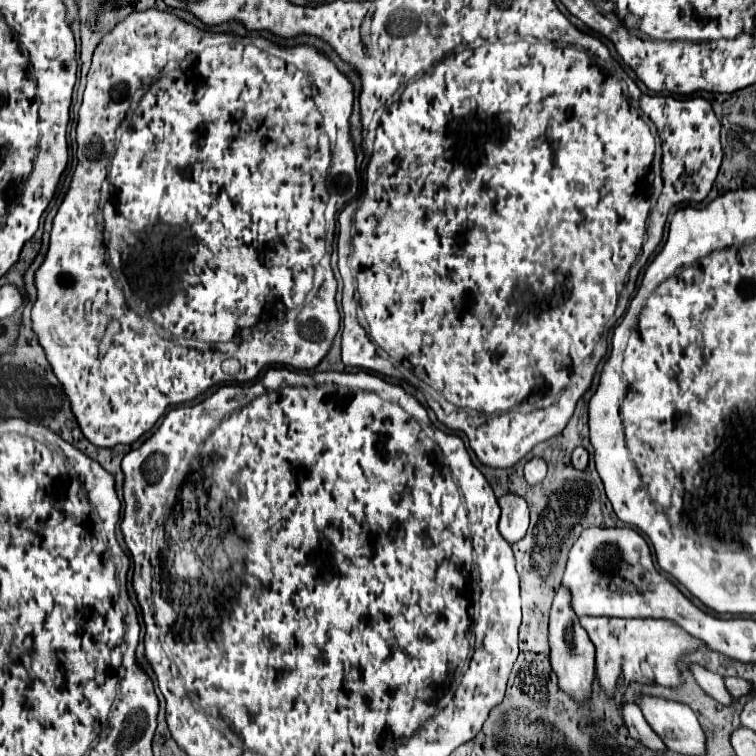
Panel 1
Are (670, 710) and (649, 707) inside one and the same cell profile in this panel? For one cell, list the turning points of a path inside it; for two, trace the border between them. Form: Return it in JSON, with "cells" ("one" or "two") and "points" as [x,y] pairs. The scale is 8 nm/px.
{"cells":"one","points":[[659,709]]}

